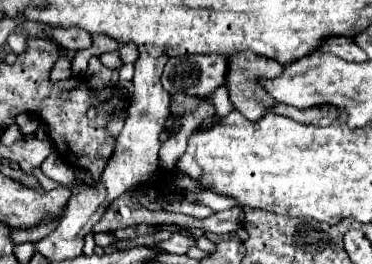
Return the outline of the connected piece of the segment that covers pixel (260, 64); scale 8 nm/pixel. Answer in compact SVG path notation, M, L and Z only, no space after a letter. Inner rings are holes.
M239 53L229 57L227 89L231 103L243 117L257 121L261 117L261 79L275 79L283 73L283 65L275 59L259 57L253 53Z

